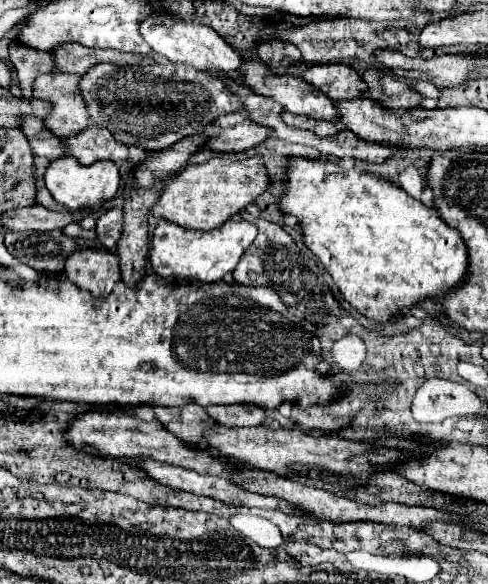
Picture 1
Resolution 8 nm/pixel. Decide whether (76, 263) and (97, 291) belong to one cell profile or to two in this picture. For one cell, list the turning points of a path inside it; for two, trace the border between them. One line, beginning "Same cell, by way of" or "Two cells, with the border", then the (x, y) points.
Same cell, by way of (84, 270)

